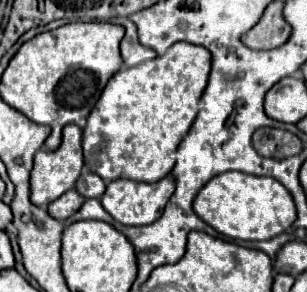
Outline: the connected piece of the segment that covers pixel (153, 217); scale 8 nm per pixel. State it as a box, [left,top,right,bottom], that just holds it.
[100,176,172,226]

